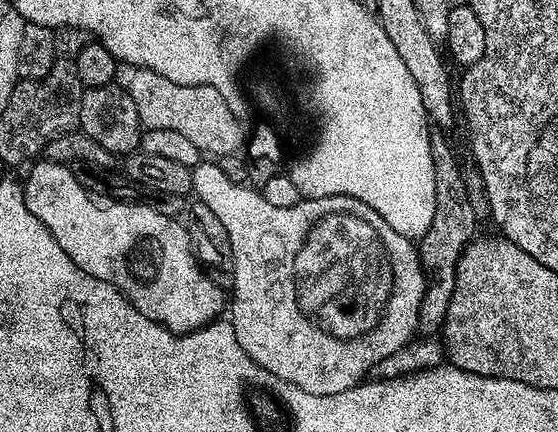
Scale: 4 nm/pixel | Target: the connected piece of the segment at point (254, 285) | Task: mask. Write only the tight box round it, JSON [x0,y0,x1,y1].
[192,159,425,395]

